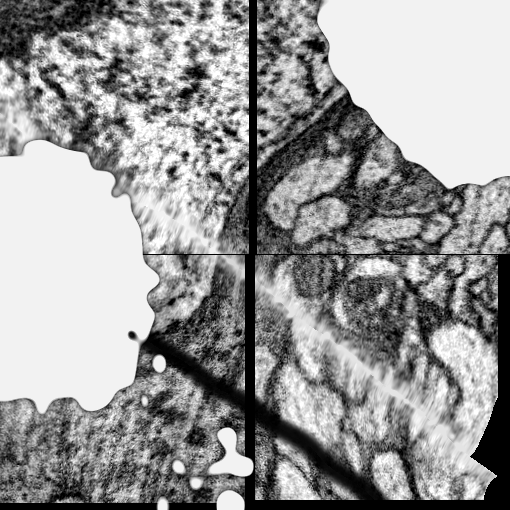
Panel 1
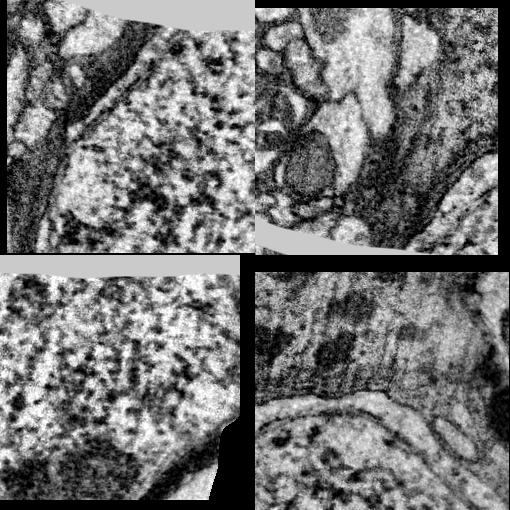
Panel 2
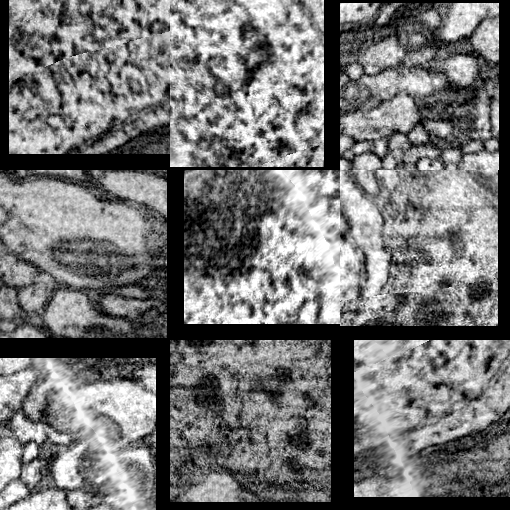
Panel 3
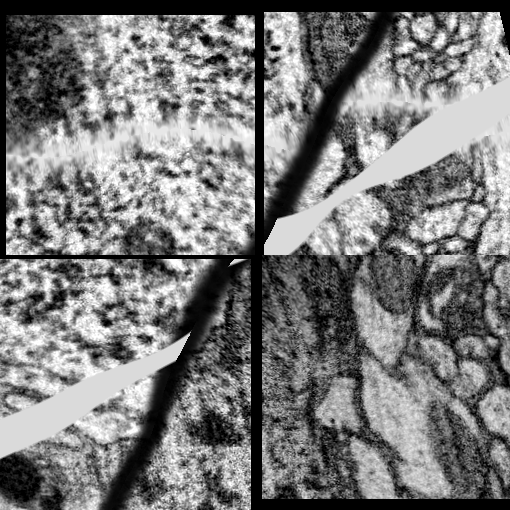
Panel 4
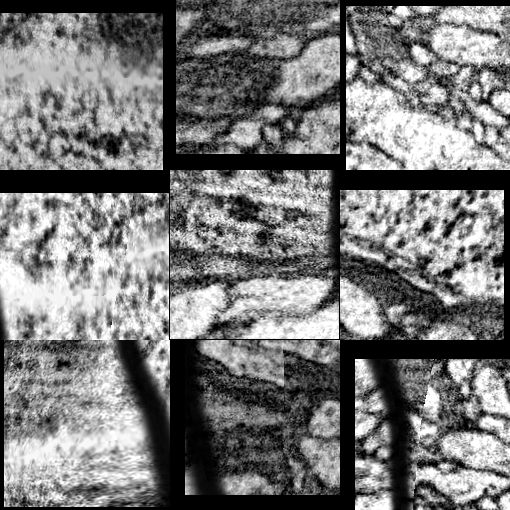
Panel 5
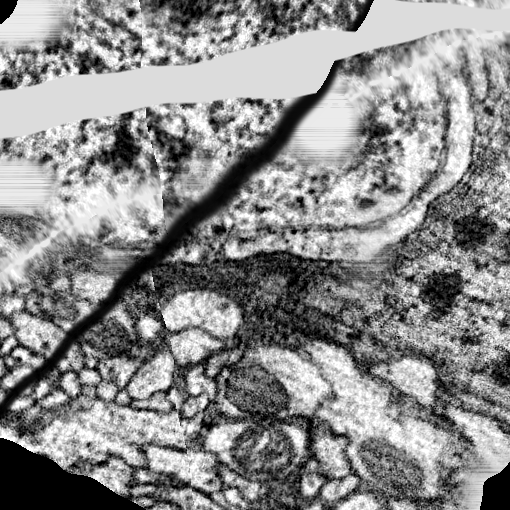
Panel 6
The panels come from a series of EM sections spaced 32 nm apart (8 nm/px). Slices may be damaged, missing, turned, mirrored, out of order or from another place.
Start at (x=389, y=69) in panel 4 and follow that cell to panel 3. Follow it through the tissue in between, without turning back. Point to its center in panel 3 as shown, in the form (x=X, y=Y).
(x=399, y=115)

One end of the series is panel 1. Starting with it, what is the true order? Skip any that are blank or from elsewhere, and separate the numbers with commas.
1, 5, 4, 3, 2, 6

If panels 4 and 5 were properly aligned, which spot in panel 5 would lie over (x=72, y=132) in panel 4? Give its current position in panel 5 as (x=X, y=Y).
(x=89, y=42)

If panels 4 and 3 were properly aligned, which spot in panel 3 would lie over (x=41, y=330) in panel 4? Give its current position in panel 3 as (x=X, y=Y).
(x=282, y=56)

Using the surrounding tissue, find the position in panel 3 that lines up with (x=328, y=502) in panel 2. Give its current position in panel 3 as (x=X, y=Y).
(x=268, y=135)

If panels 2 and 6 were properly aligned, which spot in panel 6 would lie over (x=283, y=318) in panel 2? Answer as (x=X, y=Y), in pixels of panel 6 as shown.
(x=471, y=292)

